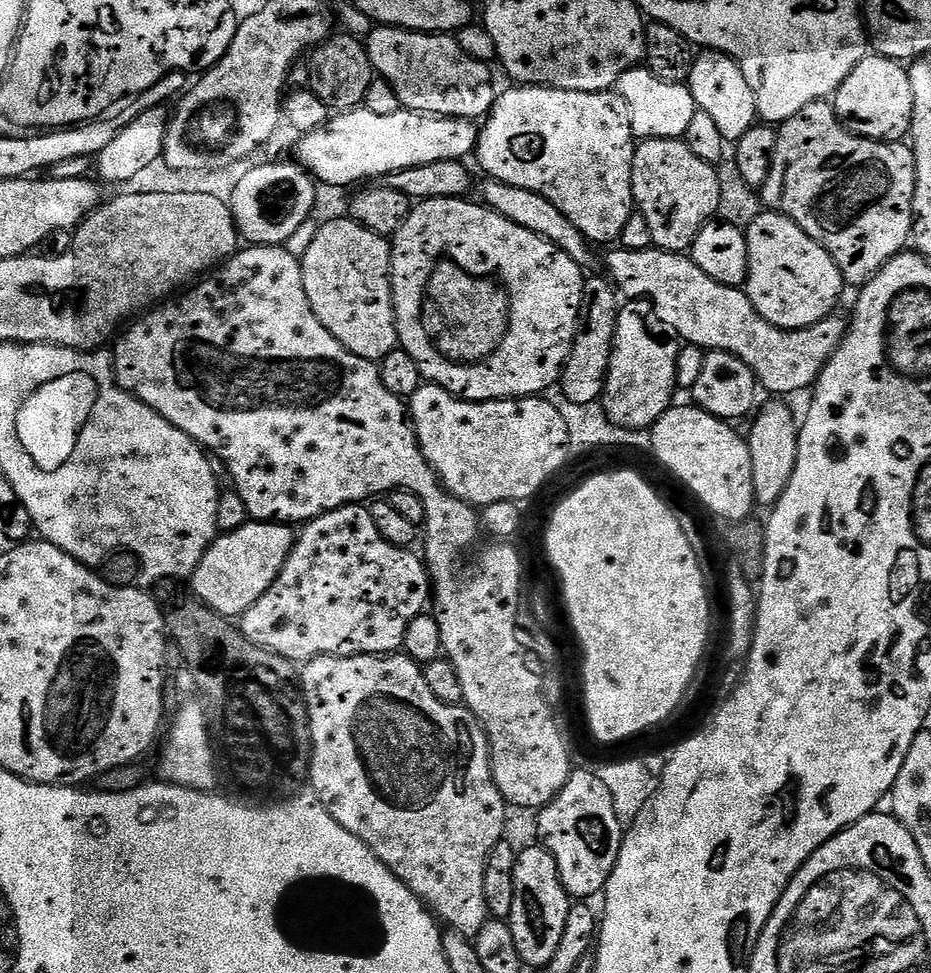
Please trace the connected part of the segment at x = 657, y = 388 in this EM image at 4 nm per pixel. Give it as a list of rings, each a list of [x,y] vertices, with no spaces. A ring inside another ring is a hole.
[[[628,300],[617,311],[616,333],[612,343],[612,357],[608,367],[608,377],[604,383],[604,395],[602,403],[605,414],[617,428],[629,430],[629,428],[651,429],[652,425],[666,414],[668,408],[673,407],[672,395],[678,392],[676,386],[676,363],[682,347],[682,341],[675,332],[658,318],[654,306],[648,300]]]

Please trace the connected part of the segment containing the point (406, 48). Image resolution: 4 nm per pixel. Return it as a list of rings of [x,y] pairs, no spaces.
[[[376,26],[366,37],[366,47],[373,73],[398,94],[401,109],[476,122],[487,116],[497,98],[498,87],[488,69],[491,67],[470,58],[451,35]]]

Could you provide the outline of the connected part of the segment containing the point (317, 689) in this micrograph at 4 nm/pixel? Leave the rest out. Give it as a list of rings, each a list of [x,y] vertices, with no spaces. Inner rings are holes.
[[[389,654],[387,656],[316,656],[307,661],[299,669],[299,691],[308,705],[308,721],[312,731],[312,765],[308,767],[308,779],[311,791],[326,806],[330,818],[338,822],[354,838],[364,843],[374,855],[385,864],[394,875],[419,900],[425,908],[436,917],[441,925],[447,926],[451,931],[469,938],[475,938],[478,930],[489,920],[486,894],[482,890],[482,882],[486,879],[486,858],[490,858],[490,850],[498,846],[504,839],[504,827],[508,824],[509,805],[504,795],[492,777],[492,754],[488,751],[488,736],[484,727],[476,721],[476,715],[469,712],[467,707],[459,704],[438,702],[430,686],[426,686],[424,669],[407,654]]]

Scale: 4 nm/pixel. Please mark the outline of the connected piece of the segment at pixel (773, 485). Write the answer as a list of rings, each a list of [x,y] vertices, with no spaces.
[[[772,398],[769,400],[772,401],[764,409],[761,407],[755,413],[754,419],[751,421],[751,423],[753,422],[752,429],[746,432],[750,462],[752,463],[752,477],[754,478],[754,494],[757,505],[760,506],[763,504],[774,506],[782,498],[782,494],[794,474],[794,466],[798,458],[798,442],[800,441],[798,416],[795,416],[780,401],[783,399]]]

